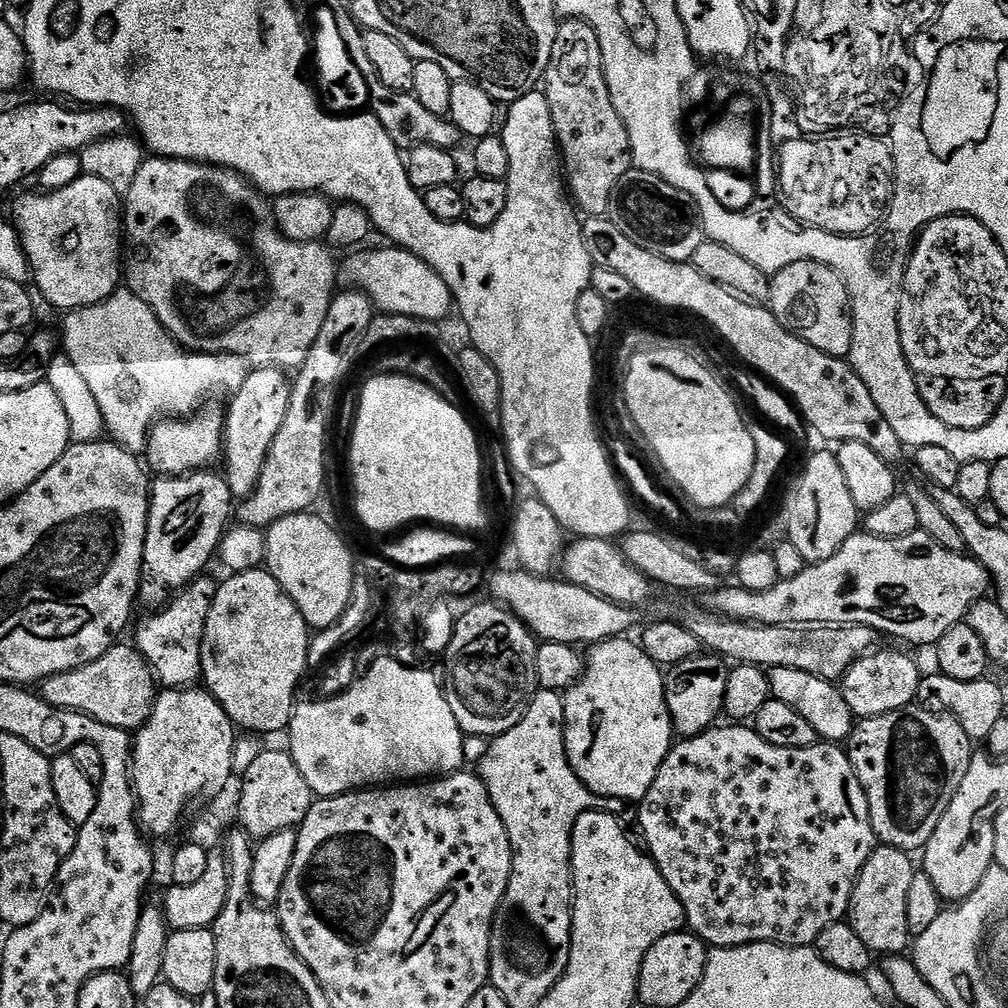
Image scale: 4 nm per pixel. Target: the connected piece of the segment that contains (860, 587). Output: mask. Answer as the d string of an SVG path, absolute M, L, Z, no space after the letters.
M863 530L857 531L855 536L851 536L842 546L842 550L838 550L838 554L834 554L834 558L826 558L822 562L806 566L802 570L802 574L798 574L794 578L786 578L779 580L774 586L770 586L770 590L762 590L761 592L751 592L739 586L733 588L717 587L716 591L709 592L703 597L703 607L707 611L715 612L716 615L724 617L725 620L746 620L749 624L765 624L766 626L786 626L794 624L797 626L835 626L837 624L861 624L867 628L872 628L877 634L884 632L888 636L897 636L900 640L905 640L908 644L928 644L934 646L942 638L942 634L946 634L946 630L950 630L950 626L961 623L967 617L970 606L975 600L985 599L990 592L990 577L988 571L983 568L980 563L973 560L971 556L964 552L951 552L942 546L938 546L938 542L934 542L934 538L930 538L922 531L914 531L906 534L897 540L887 540L886 538L878 538L872 536L869 532Z

